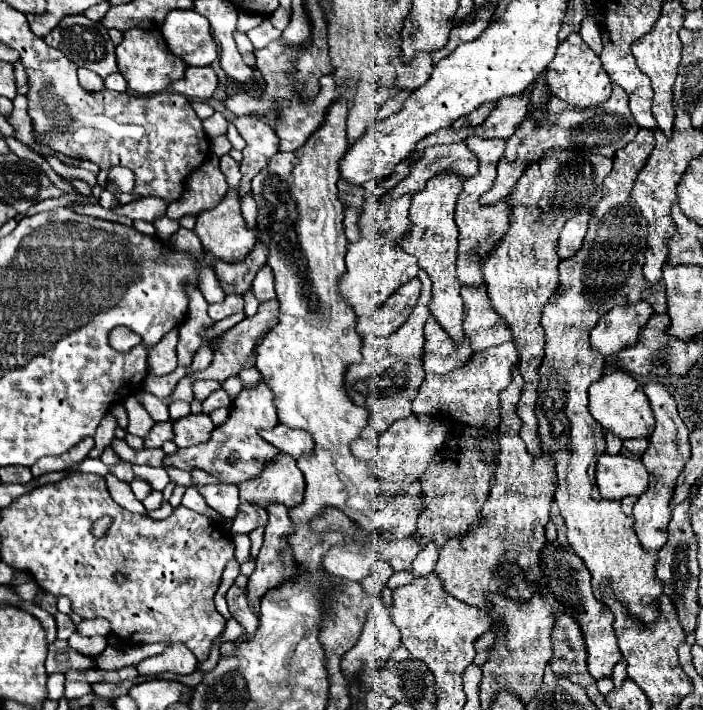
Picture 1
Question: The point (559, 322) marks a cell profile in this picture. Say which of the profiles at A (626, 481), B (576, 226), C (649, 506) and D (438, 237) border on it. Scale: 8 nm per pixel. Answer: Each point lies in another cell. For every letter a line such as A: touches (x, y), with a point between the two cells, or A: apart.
A: touches (597, 483)
B: touches (582, 242)
C: touches (638, 538)
D: apart

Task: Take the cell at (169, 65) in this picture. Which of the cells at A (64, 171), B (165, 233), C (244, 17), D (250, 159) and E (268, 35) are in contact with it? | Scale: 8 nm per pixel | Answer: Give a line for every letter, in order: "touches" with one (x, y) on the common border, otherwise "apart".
A: apart
B: apart
C: apart
D: apart
E: apart

